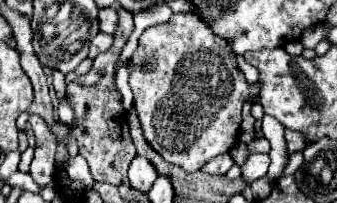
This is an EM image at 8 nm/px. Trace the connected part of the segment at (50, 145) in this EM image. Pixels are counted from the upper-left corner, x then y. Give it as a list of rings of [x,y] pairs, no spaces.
[[[31,115],[29,123],[31,123],[33,133],[35,133],[35,159],[31,163],[29,173],[33,175],[37,185],[47,185],[49,181],[53,181],[53,173],[55,173],[55,145],[57,145],[57,139],[49,131],[47,123],[41,117]]]

